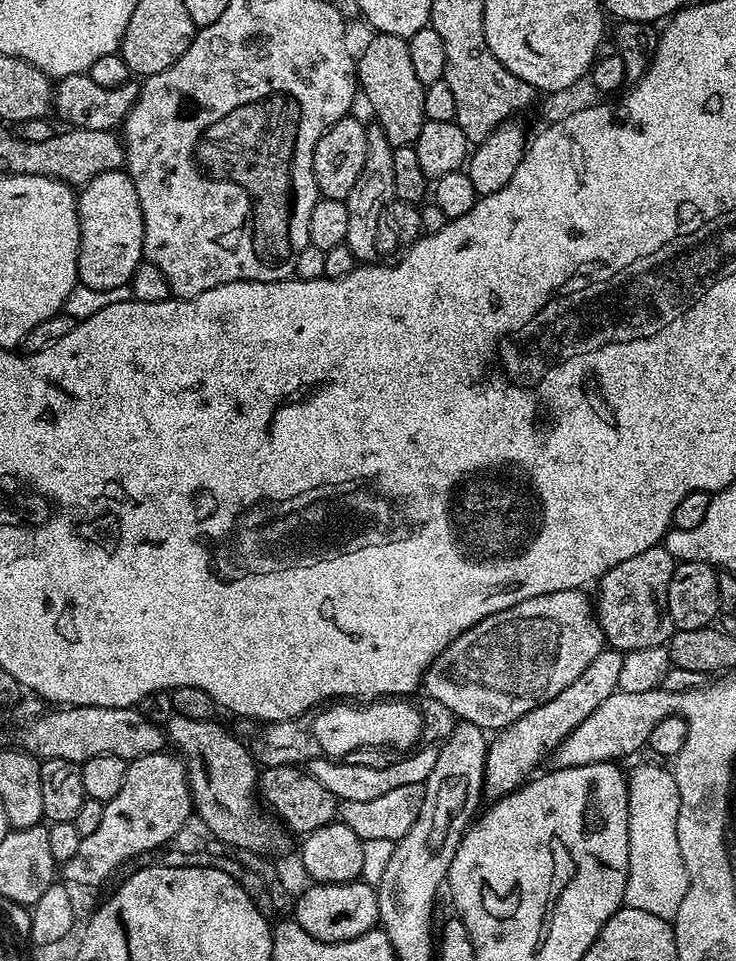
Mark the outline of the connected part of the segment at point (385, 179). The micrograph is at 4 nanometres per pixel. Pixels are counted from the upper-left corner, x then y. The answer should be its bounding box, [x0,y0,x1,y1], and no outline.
[346,126,394,262]

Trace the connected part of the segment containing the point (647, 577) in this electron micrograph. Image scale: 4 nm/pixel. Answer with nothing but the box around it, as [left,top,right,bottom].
[594,546,677,653]

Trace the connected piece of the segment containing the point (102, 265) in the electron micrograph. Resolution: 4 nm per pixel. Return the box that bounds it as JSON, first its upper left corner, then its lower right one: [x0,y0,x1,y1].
[76,171,144,290]

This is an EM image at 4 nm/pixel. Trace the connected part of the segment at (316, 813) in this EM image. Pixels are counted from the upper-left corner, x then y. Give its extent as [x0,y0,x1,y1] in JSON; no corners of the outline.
[258,764,338,834]

